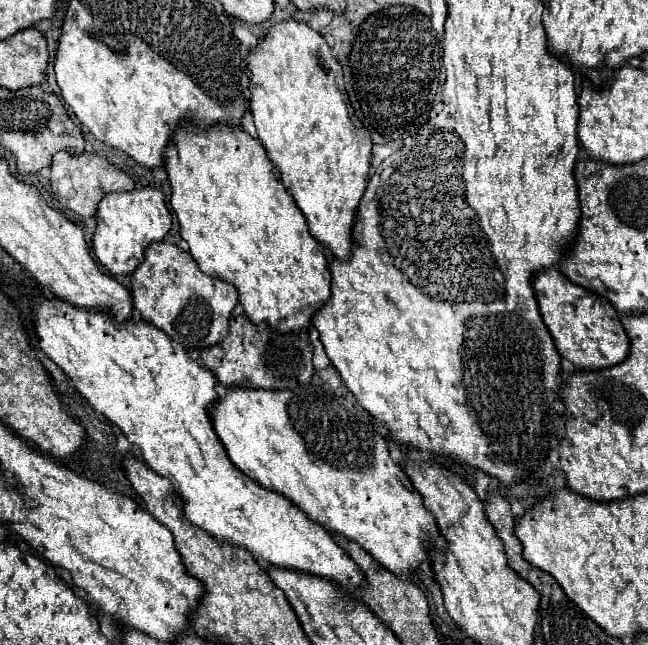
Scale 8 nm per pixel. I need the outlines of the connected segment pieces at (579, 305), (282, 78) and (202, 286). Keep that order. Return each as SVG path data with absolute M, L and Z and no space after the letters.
M558 268L538 270L534 274L532 288L538 300L540 316L558 348L558 354L570 360L578 370L616 366L626 358L630 344L622 322L612 304L608 304L608 300L568 282Z
M294 18L274 24L260 38L256 48L248 52L246 66L250 70L250 112L260 142L264 144L270 160L282 172L286 190L294 196L298 208L306 216L310 234L326 244L336 258L346 256L352 246L348 236L352 234L356 204L360 202L368 182L372 138L350 106L344 90L342 66L334 58L324 36L312 30L306 22Z
M154 242L144 252L144 262L130 276L132 302L138 314L164 330L186 350L202 350L218 344L228 334L230 312L238 302L234 284L204 274L192 256L172 242Z

